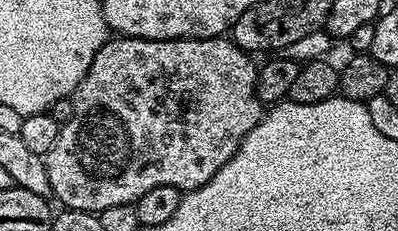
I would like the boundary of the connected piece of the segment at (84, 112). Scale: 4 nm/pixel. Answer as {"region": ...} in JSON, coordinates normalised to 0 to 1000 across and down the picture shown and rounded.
{"region":[[[281,160],[246,212],[226,299],[198,368],[193,368],[181,433],[181,502],[176,524],[156,537],[146,576],[146,610],[136,610],[136,645],[116,680],[126,818],[138,874],[161,905],[196,905],[246,922],[256,905],[276,905],[276,887],[342,883],[357,835],[377,835],[377,818],[397,818],[397,801],[427,801],[447,814],[455,835],[485,827],[492,810],[518,801],[578,680],[608,628],[613,597],[648,541],[668,494],[666,450],[643,411],[646,277],[633,277],[636,242],[611,221],[580,165],[548,169],[327,169],[319,160]]]}

